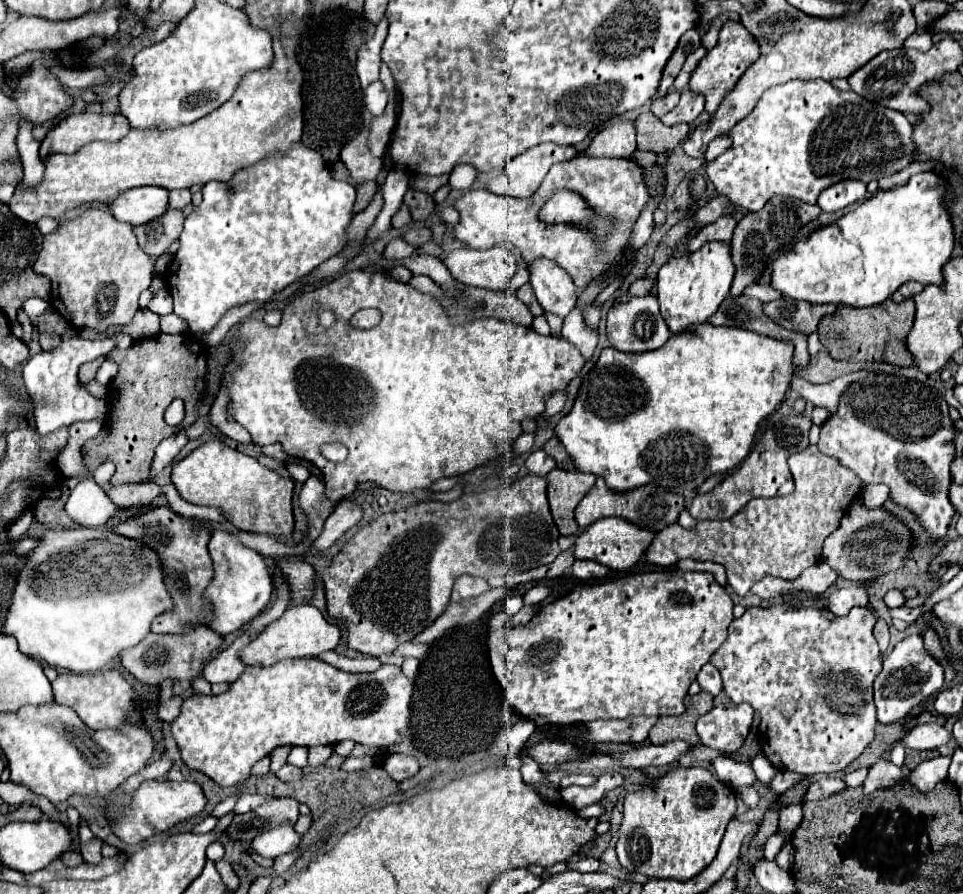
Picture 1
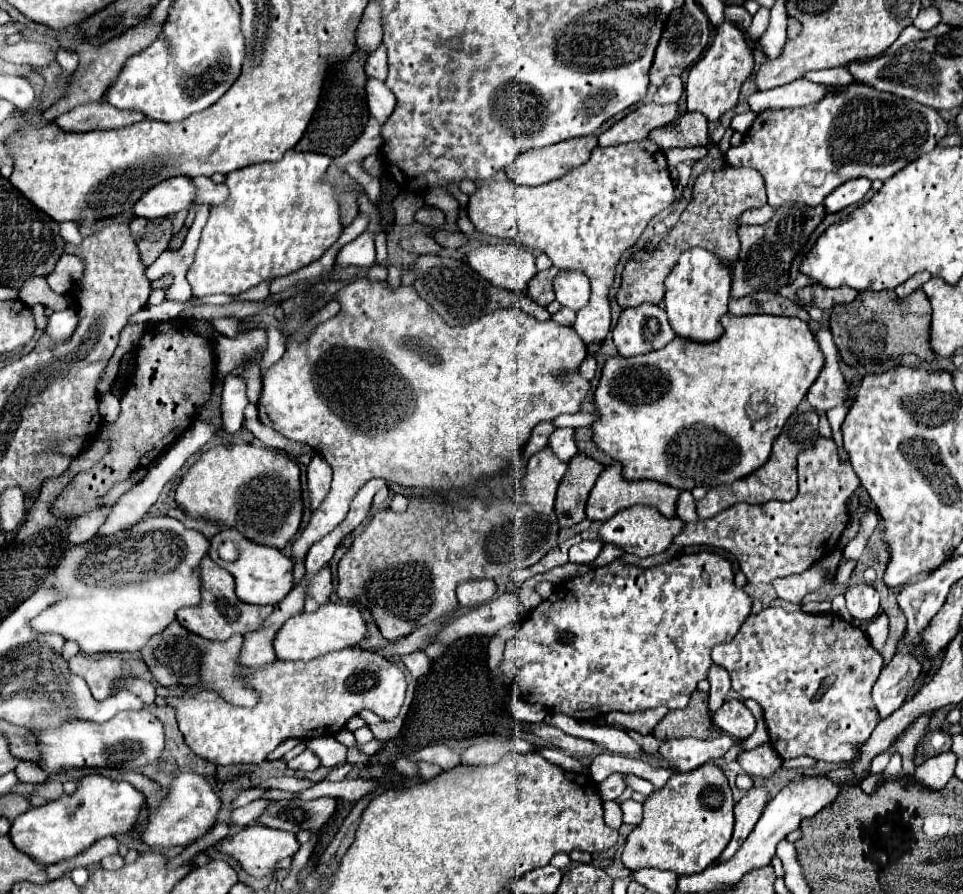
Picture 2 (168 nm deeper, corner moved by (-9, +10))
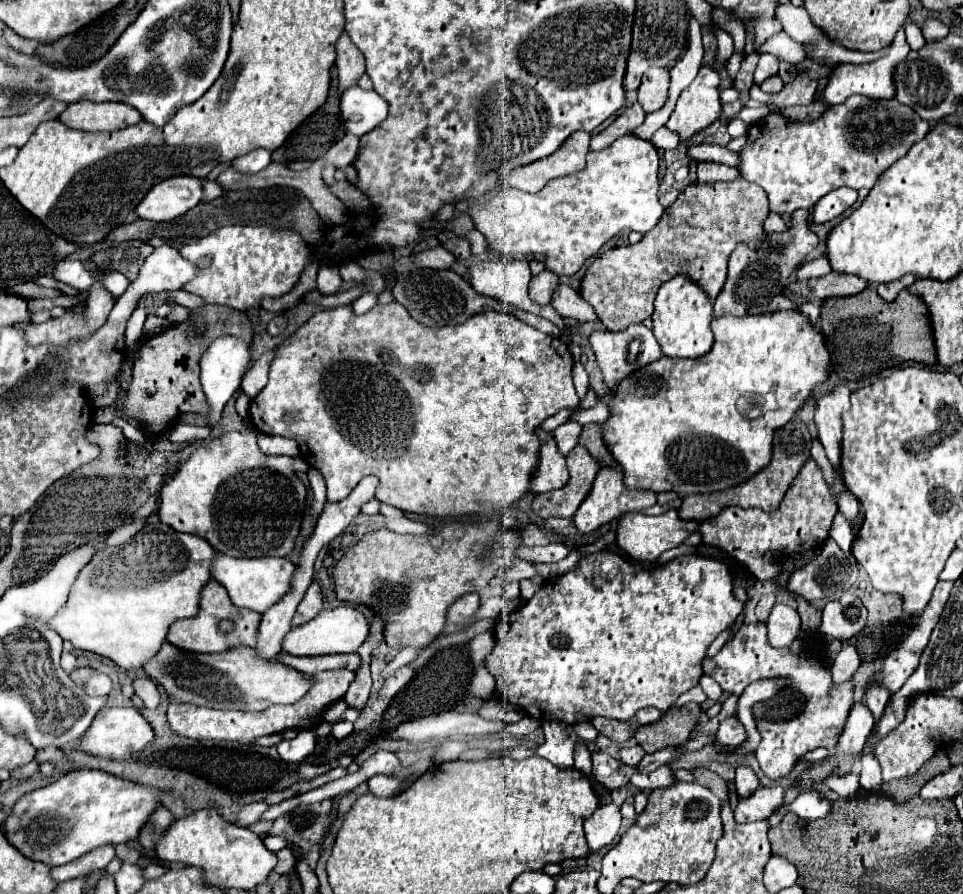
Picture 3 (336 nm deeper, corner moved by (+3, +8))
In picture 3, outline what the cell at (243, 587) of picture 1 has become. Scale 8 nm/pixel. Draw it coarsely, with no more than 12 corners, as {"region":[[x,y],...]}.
{"region":[[215,554],[235,606],[267,612],[289,590],[289,558]]}

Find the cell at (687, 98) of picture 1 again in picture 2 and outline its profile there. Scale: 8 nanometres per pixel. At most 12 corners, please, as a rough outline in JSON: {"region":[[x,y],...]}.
{"region":[[641,104],[599,134],[599,146],[647,138],[667,126],[679,104]]}

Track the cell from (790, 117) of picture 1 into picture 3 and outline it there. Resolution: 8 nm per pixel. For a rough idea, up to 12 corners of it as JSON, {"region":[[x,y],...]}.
{"region":[[853,96],[749,126],[741,176],[793,214],[879,176],[929,122]]}

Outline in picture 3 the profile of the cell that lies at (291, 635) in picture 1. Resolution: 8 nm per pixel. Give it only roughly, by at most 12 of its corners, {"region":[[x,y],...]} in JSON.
{"region":[[353,606],[323,610],[291,628],[293,656],[357,652],[369,634]]}

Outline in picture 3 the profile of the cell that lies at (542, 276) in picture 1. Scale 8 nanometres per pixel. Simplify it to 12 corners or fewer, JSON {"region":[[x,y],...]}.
{"region":[[559,284],[551,306],[577,322],[599,322],[577,290]]}

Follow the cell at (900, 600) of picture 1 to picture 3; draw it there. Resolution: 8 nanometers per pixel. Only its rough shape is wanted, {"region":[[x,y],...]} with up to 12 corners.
{"region":[[865,702],[849,712],[833,746],[835,776],[853,772],[851,760],[863,750],[873,718]]}

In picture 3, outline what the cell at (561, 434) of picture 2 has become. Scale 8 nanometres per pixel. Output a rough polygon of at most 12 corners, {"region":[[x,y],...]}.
{"region":[[569,420],[553,430],[563,454],[577,446],[583,426]]}

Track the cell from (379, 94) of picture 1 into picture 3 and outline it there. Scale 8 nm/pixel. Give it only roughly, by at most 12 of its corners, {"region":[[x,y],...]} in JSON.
{"region":[[375,90],[341,94],[345,130],[363,136],[387,118]]}

